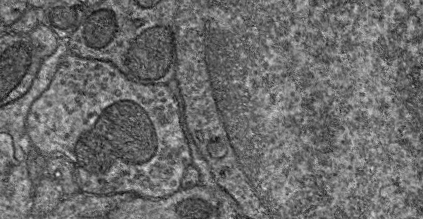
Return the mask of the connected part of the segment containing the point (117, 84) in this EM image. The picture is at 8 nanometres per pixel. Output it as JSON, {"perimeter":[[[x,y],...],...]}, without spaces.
{"perimeter":[[[68,52],[62,59],[48,88],[32,103],[26,119],[29,144],[45,156],[64,155],[76,168],[76,181],[80,191],[95,195],[110,195],[132,192],[137,196],[165,198],[181,189],[181,180],[186,168],[192,164],[190,149],[183,130],[182,115],[178,103],[167,84],[140,84],[129,80],[112,63],[87,59]]]}

